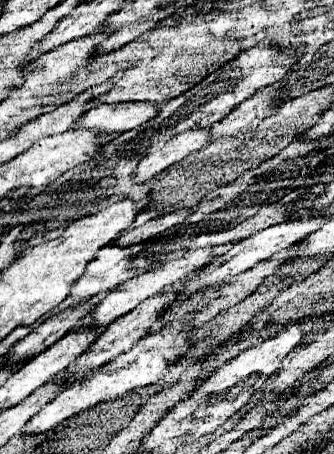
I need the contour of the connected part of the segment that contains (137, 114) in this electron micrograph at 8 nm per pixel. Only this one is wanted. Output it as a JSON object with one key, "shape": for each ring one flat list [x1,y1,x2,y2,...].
{"shape":[[102,103,76,119,74,127,88,127,88,131,110,131,110,133,122,133,128,129,134,129,146,119,152,119,158,113,158,105,152,103]]}

